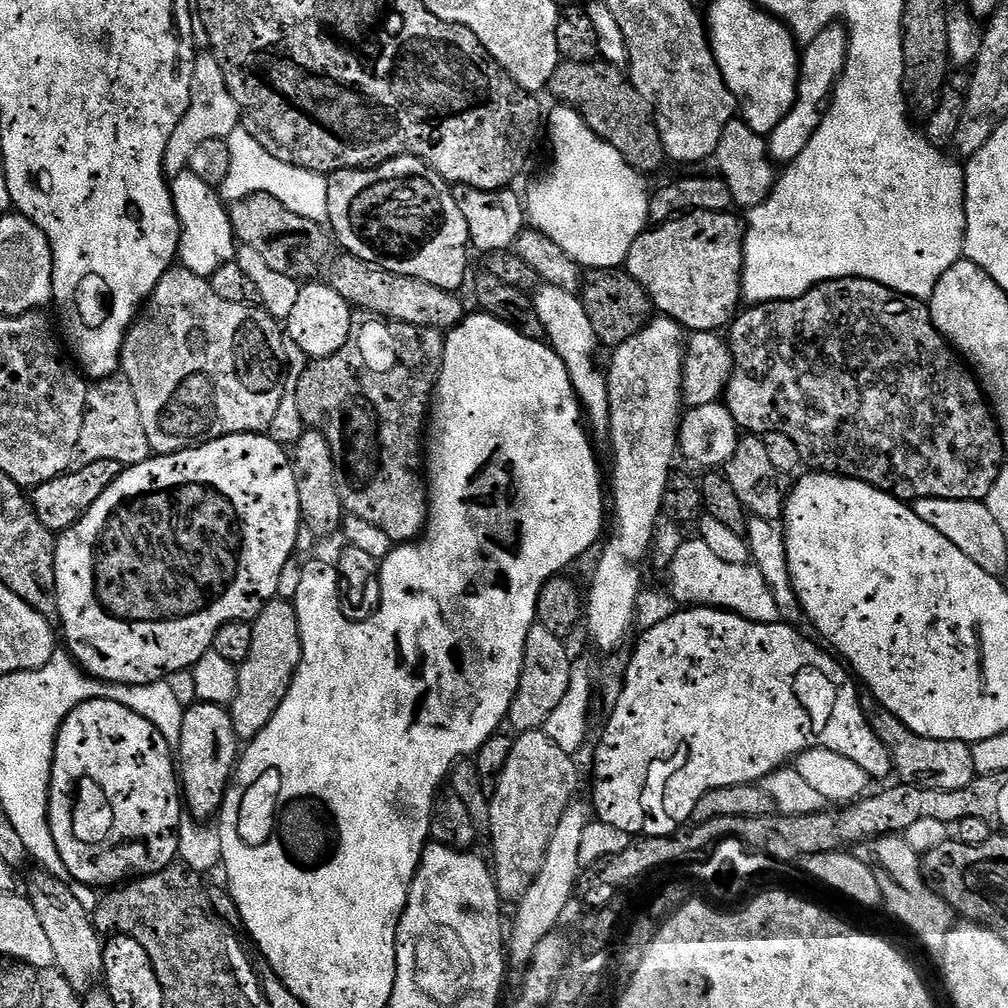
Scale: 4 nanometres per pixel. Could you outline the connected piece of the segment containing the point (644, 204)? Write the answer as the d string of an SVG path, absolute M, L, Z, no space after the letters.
M556 106L552 113L546 116L546 136L548 132L548 140L552 143L552 169L548 172L545 180L540 180L532 189L529 190L528 196L526 192L526 220L533 228L539 228L542 234L546 234L546 238L550 238L550 242L557 244L570 258L574 258L585 269L594 268L620 268L625 263L630 254L630 246L634 246L634 242L649 227L648 219L648 197L650 188L644 185L645 177L636 172L627 164L626 160L609 142L604 141L587 125L576 108L569 106Z

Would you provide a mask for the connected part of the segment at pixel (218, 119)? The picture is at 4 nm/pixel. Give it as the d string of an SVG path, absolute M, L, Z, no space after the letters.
M211 54L197 55L194 62L194 78L190 82L190 106L186 110L182 122L178 122L178 126L174 126L174 134L170 134L170 138L166 142L166 154L164 155L165 177L171 178L185 172L190 162L190 154L194 154L194 149L201 142L223 140L235 128L239 127L241 127L240 107L238 106L238 102L234 102L234 94L230 94L230 90L226 86L226 78L222 78L222 66L218 66L218 62Z

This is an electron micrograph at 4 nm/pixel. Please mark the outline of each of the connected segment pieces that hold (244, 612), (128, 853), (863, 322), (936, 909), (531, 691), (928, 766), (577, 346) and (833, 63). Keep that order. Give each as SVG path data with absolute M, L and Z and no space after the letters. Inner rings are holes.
M243 432L242 434L234 434L233 436L223 436L217 440L207 440L204 444L198 444L191 448L184 448L181 452L165 452L163 454L153 455L146 462L134 464L125 467L121 471L120 477L112 483L109 488L102 494L102 498L98 498L98 502L94 502L94 506L90 506L90 510L86 510L84 515L77 524L70 526L66 531L56 536L56 557L54 558L54 578L56 579L56 610L58 620L64 623L64 638L62 640L68 643L67 651L73 660L88 673L89 676L96 680L102 680L106 684L153 684L159 680L165 679L175 672L186 672L191 670L203 656L210 651L212 647L212 639L214 634L218 634L220 627L226 622L234 622L235 620L251 621L259 614L264 605L277 595L276 592L280 588L280 579L284 576L284 567L288 564L288 559L292 556L292 551L296 548L296 539L302 533L302 525L300 523L300 507L298 506L298 482L294 482L294 470L292 469L292 461L289 453L284 452L271 440L271 435L257 434L254 432Z
M87 700L84 704L79 704L62 722L60 732L56 736L56 749L52 759L52 781L48 791L50 834L54 836L54 846L58 846L58 854L62 854L62 862L66 862L66 870L70 870L73 881L78 884L91 884L97 889L104 890L133 878L149 876L170 866L177 859L180 851L181 819L182 789L178 779L178 768L174 763L173 745L168 744L166 738L162 738L160 731L150 722L146 722L146 718L142 718L142 714L134 714L134 710L118 702Z
M847 276L841 280L821 280L821 284L820 281L813 283L812 289L798 298L771 300L765 304L745 307L727 329L728 349L732 351L732 377L728 389L724 391L722 402L730 410L737 428L748 434L786 434L786 438L794 438L794 446L798 446L801 461L807 467L809 464L809 469L827 472L830 476L847 476L849 480L861 480L890 494L896 500L915 502L922 498L950 498L987 501L994 482L1000 477L1001 468L1005 467L1006 446L975 375L937 330L936 323L932 320L931 307L925 301L915 300L913 296L903 296L878 282L863 280L857 276Z
M893 834L861 841L855 845L853 855L864 865L870 865L878 878L881 901L889 912L910 928L930 950L943 951L946 936L956 923L956 913L929 887L923 875L919 853L906 845L903 837Z
M545 628L526 634L526 642L529 647L524 650L522 674L508 711L507 723L517 724L517 729L534 732L543 729L550 714L554 714L555 708L558 707L558 702L566 698L566 690L570 690L574 660L568 657L568 648L564 645L567 643L558 643L557 637L552 636L550 630ZM555 644L560 645L552 648Z
M864 690L859 695L861 709L878 738L885 744L895 775L900 775L899 779L903 783L917 784L919 788L941 792L962 790L976 779L978 773L974 766L974 754L969 745L960 740L939 740L914 734L914 730L907 728L897 716L885 710L882 702L875 700L871 692Z
M545 283L535 291L533 304L549 347L558 354L570 375L571 385L579 398L589 431L595 439L605 439L609 432L609 386L605 371L596 364L596 348L600 343L586 315L584 304L577 293Z
M840 22L829 24L826 30L822 30L822 34L807 41L806 47L801 51L796 101L790 114L786 114L786 118L782 118L782 122L778 122L778 126L774 126L774 130L770 133L775 151L777 148L785 156L785 161L795 160L796 155L806 146L806 142L814 138L814 130L818 130L818 126L824 123L823 111L828 101L832 99L832 91L836 89L841 74L844 73L849 51L848 30Z

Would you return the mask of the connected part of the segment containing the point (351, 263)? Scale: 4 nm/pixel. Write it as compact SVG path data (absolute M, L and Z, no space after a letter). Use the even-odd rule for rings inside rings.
M340 254L326 268L326 283L353 309L362 311L372 318L393 320L419 328L439 328L451 330L464 319L466 309L457 293L447 292L438 286L430 286L430 282L422 282L418 278L410 278L406 274L394 274L390 270L382 270L378 265L362 262L356 256Z

